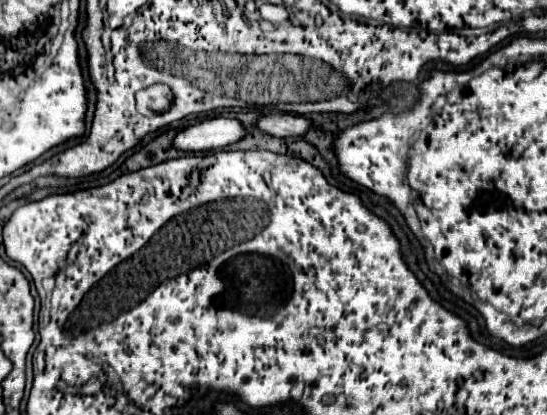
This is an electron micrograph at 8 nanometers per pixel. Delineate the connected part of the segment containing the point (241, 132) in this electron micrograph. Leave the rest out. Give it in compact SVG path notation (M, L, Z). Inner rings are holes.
M209 118L187 126L173 138L173 148L181 152L207 152L231 146L247 136L247 128L237 118Z

